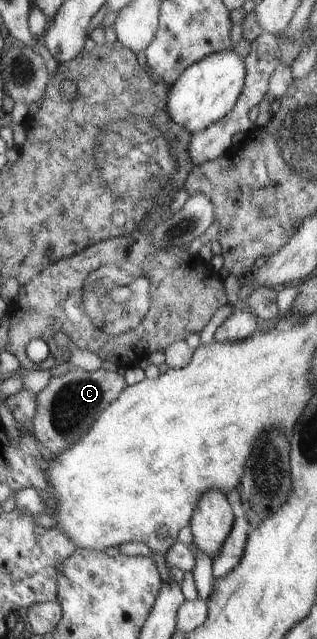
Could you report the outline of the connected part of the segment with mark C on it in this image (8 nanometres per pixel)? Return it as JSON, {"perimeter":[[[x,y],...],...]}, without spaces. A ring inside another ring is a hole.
{"perimeter":[[[103,368],[92,372],[71,370],[60,376],[53,376],[37,393],[32,433],[55,456],[63,453],[91,429],[91,424],[97,416],[113,403],[127,386],[124,377],[118,372],[110,372]]]}

